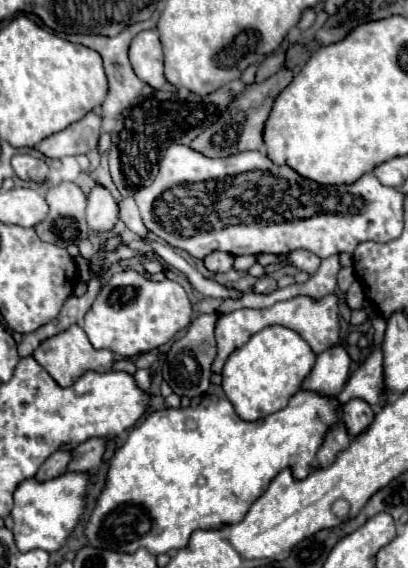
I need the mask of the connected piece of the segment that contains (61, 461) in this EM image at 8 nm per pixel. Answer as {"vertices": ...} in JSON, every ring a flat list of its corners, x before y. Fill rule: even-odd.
{"vertices":[[57,449,53,455,49,455,49,457,45,459,45,463,41,465,41,469,37,471,35,477,37,477,39,481,53,479,53,477,61,475,61,473,67,469,69,461,71,461,71,449]]}

